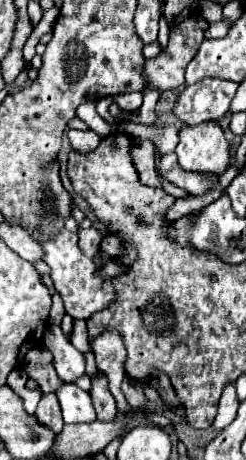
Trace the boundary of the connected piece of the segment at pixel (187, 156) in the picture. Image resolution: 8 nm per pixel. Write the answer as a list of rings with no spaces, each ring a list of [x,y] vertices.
[[[206,121],[196,127],[184,125],[178,133],[180,143],[176,155],[186,171],[210,171],[222,175],[230,165],[228,141],[216,121]]]

